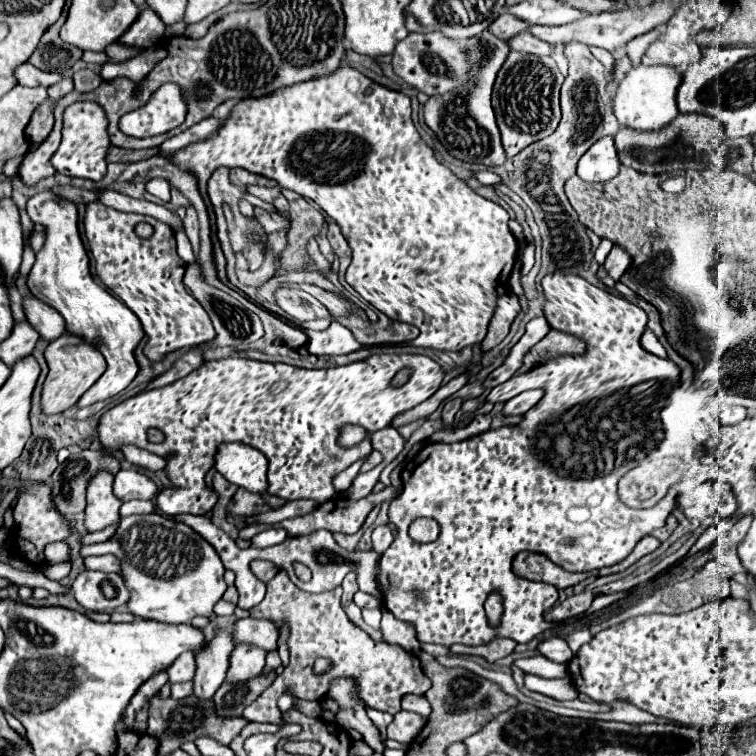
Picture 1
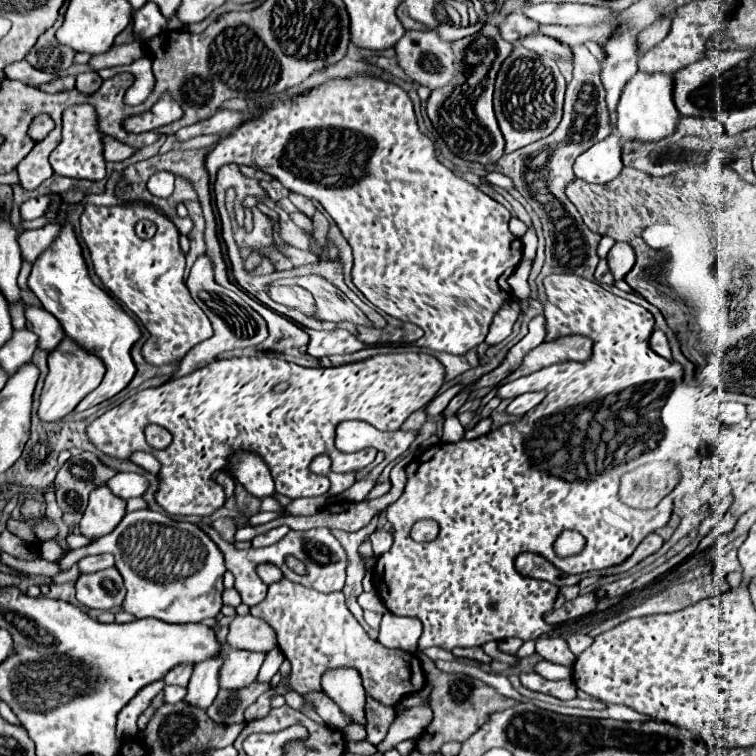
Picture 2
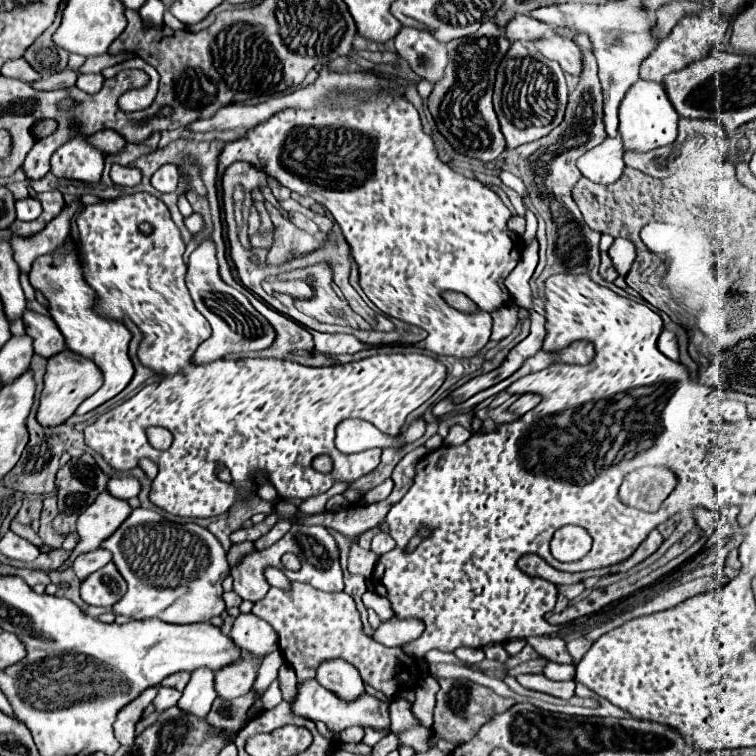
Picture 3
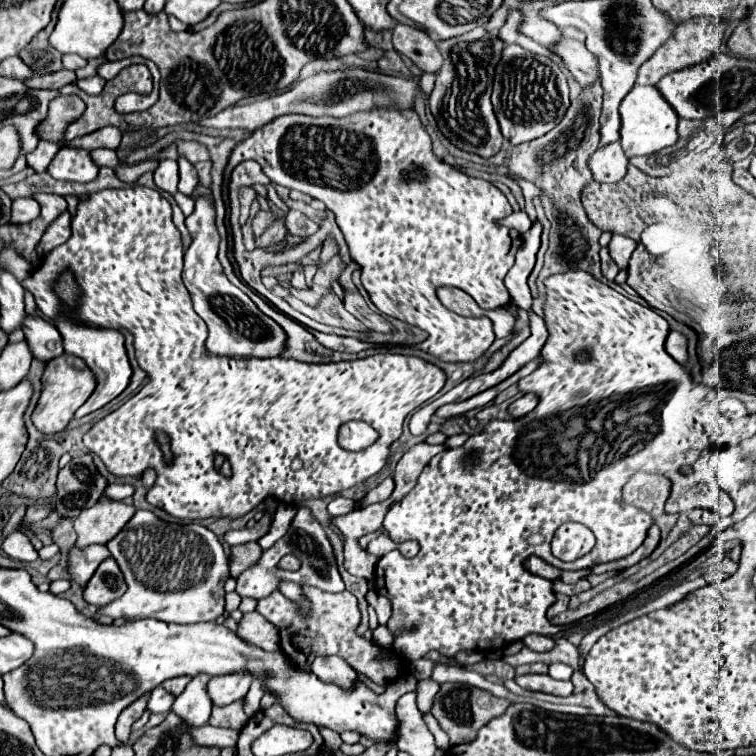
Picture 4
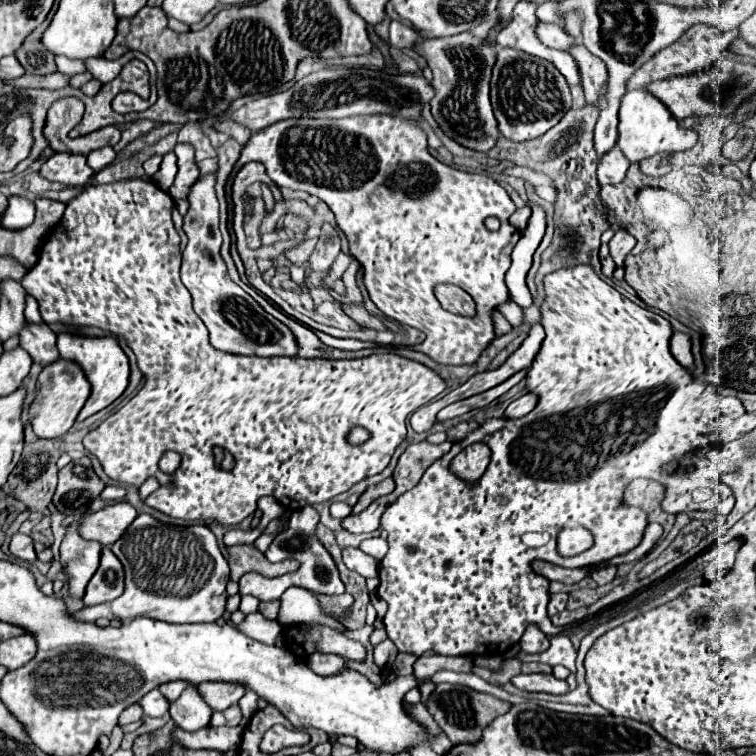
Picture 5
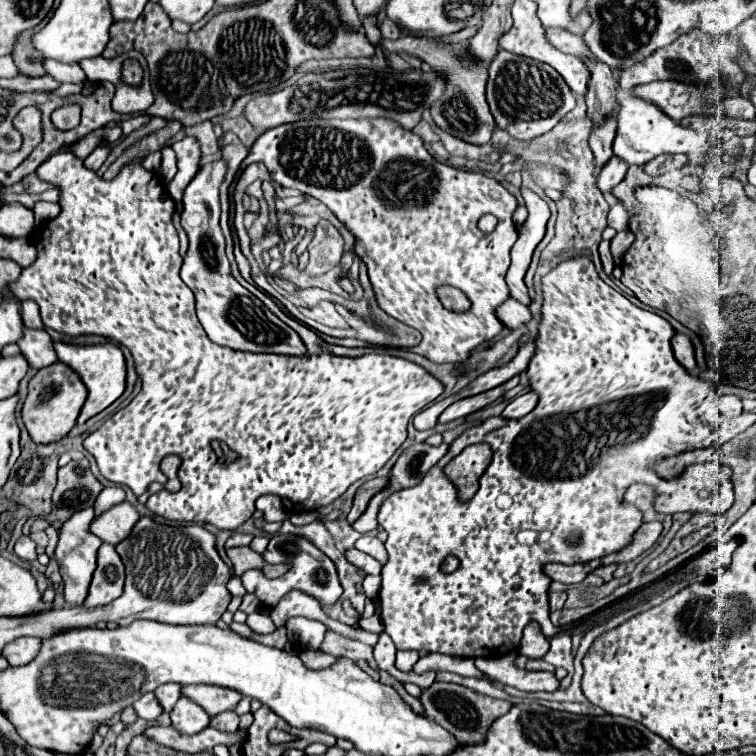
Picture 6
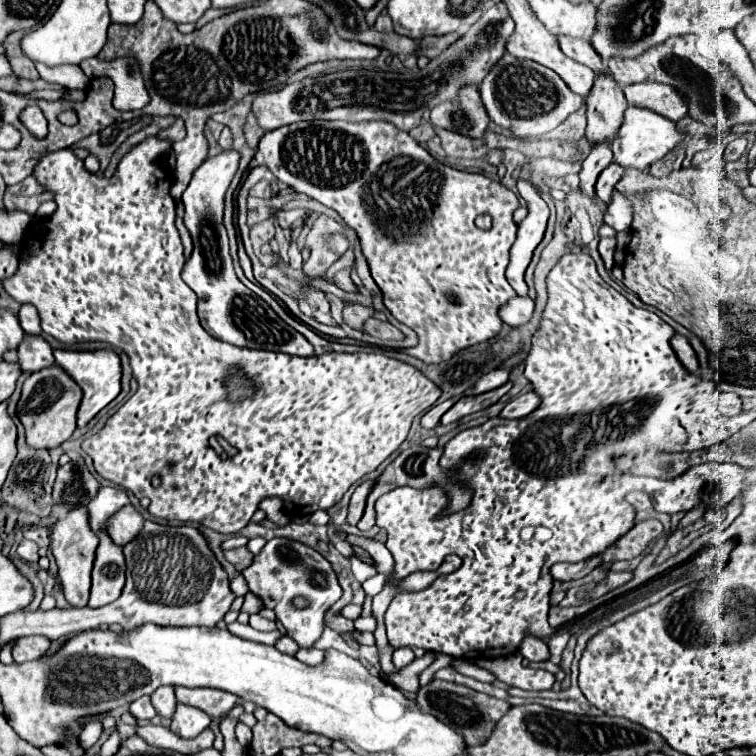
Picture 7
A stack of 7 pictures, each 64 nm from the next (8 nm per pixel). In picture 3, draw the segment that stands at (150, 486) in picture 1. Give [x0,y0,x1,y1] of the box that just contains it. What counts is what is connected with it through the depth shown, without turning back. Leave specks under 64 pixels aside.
[108,478,140,500]

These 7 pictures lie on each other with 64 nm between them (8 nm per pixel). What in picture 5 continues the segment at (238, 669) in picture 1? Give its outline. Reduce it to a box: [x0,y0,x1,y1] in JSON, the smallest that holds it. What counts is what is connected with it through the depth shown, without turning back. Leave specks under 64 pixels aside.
[196,682,246,710]

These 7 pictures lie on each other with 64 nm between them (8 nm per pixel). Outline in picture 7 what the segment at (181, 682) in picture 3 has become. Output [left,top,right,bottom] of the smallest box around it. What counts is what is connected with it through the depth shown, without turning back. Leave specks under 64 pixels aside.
[150,686,176,718]

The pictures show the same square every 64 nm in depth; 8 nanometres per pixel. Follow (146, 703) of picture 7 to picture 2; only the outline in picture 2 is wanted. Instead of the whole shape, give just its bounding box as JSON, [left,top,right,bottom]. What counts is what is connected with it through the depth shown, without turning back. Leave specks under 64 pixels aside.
[164,686,186,704]

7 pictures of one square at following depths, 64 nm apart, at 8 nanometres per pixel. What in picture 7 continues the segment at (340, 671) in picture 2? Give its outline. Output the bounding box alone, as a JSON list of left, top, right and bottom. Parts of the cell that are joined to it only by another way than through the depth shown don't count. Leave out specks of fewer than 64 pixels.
[296,648,324,666]

